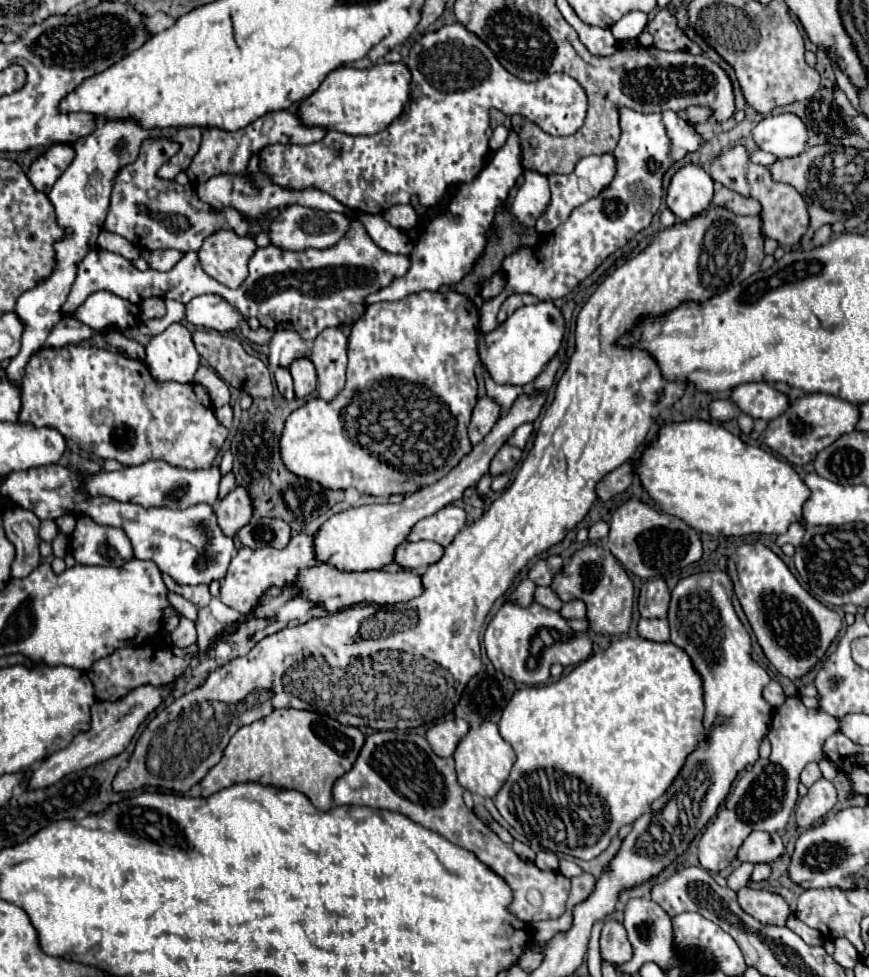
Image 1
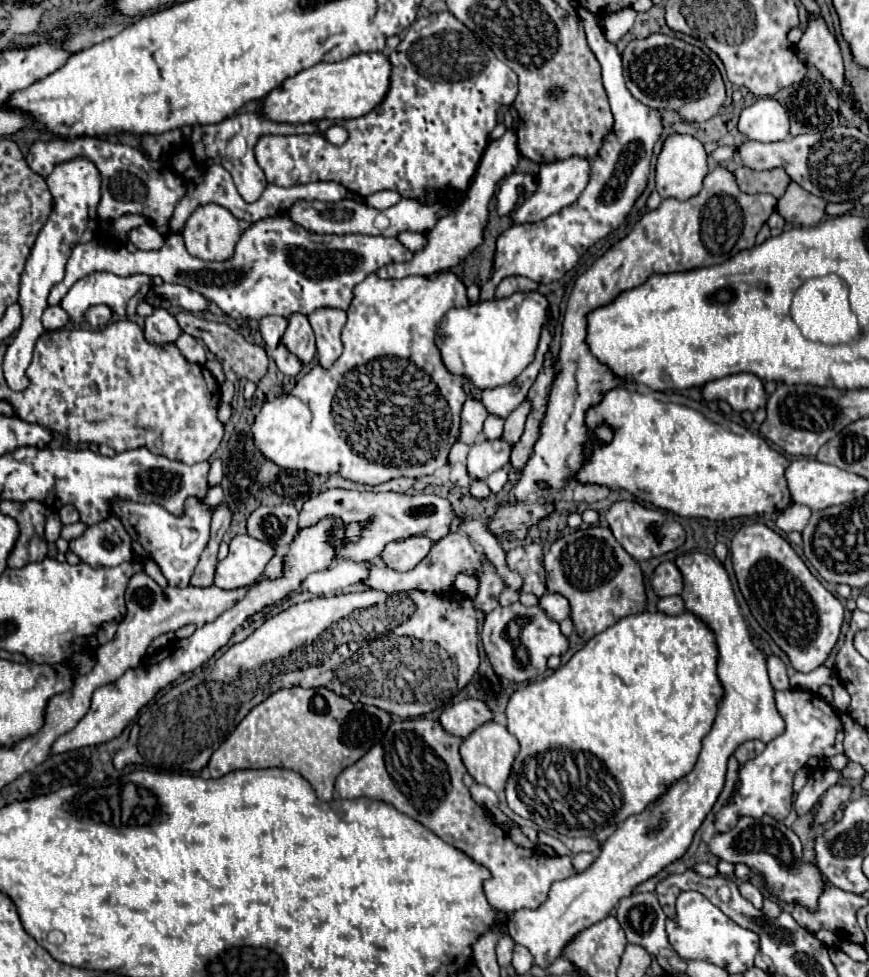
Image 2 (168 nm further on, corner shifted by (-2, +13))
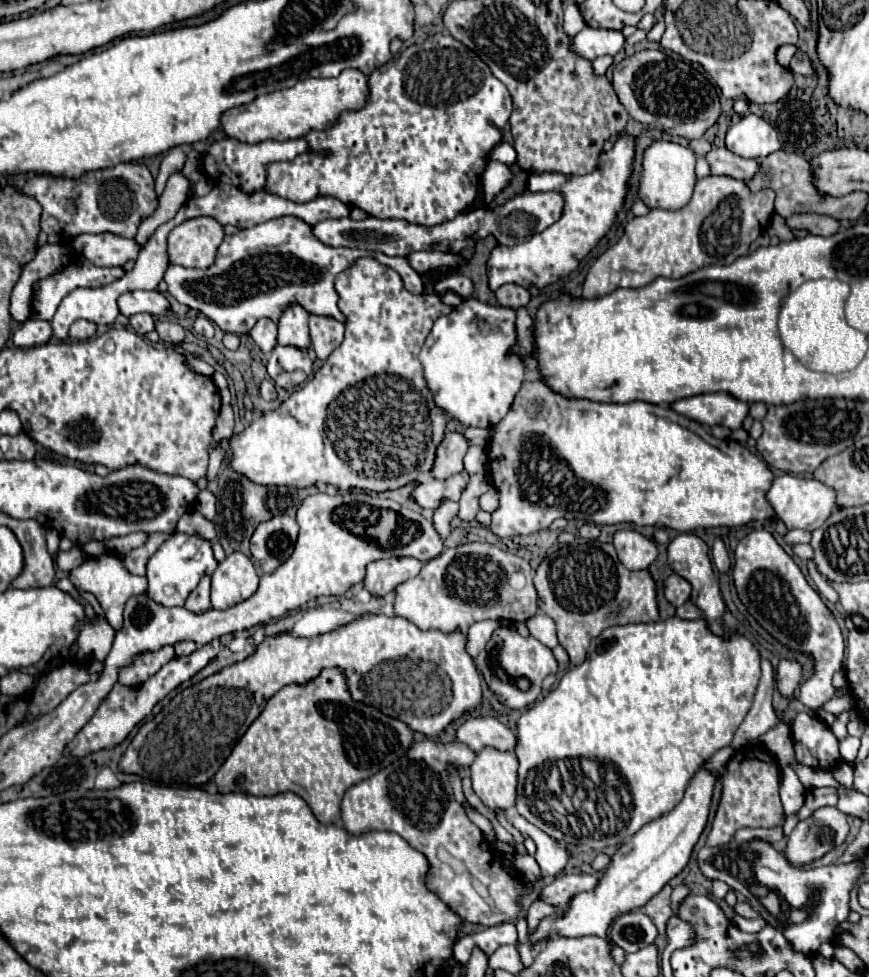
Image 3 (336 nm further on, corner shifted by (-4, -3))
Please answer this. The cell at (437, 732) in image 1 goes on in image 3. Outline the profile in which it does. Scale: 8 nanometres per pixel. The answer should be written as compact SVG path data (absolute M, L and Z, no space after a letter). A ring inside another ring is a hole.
M469 718L457 730L457 740L467 744L473 752L481 752L491 746L501 752L517 746L517 736L505 724L495 718Z

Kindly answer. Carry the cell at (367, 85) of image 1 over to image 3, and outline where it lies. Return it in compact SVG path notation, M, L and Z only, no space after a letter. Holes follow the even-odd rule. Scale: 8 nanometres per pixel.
M345 70L337 78L307 78L291 88L281 88L241 108L229 108L221 114L221 130L235 140L257 144L261 140L293 140L303 138L309 130L321 130L335 124L343 110L357 110L367 100L367 76L359 70Z

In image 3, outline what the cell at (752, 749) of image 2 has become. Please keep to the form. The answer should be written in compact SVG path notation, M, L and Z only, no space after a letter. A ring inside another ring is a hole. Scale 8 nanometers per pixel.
M761 742L745 744L743 748L739 748L727 762L725 772L721 774L723 790L711 824L711 832L707 836L707 846L721 846L731 842L735 832L745 826L749 828L781 826L785 822L785 816L779 800L779 780L781 780L779 764Z

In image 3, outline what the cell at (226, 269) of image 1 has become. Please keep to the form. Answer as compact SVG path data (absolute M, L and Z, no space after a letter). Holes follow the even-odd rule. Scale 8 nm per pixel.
M193 218L169 232L169 262L191 268L207 268L217 256L223 226L213 218Z

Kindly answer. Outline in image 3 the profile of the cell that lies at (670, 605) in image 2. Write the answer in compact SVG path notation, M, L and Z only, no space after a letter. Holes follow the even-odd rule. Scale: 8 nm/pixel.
M687 600L683 606L677 608L677 616L683 620L695 620L695 618L701 618L703 614L701 614L701 610L697 610L697 606L691 600Z

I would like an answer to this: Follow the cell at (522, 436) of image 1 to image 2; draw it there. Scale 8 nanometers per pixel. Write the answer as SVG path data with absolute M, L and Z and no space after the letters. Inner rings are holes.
M489 416L485 420L483 430L485 430L485 434L487 434L489 440L495 440L495 438L501 438L503 426L505 426L505 418L501 418L501 416Z

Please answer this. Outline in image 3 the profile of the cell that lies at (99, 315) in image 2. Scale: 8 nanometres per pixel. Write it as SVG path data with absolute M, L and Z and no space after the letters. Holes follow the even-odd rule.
M77 320L71 324L69 328L69 336L73 340L87 340L91 336L95 336L95 330L97 330L97 324L93 322L87 322L87 320Z

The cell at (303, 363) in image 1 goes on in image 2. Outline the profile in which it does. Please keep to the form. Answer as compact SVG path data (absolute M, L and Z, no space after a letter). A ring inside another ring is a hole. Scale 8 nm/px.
M293 314L289 318L289 326L283 334L283 340L281 340L289 352L293 352L303 364L311 364L315 354L317 354L317 348L315 348L315 336L313 336L313 330L309 326L309 320L307 316L303 314Z

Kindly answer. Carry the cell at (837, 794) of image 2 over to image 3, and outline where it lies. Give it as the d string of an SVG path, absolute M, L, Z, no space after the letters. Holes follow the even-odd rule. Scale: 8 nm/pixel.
M823 806L813 812L813 816L799 820L787 838L785 858L793 866L809 864L811 860L821 858L835 846L841 846L849 834L847 816L833 808Z

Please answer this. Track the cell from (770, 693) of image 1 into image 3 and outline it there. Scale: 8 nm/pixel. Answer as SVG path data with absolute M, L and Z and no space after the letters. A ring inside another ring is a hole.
M781 660L779 666L777 666L777 688L781 694L785 696L791 696L793 690L799 686L801 682L801 676L803 676L803 666L795 660Z

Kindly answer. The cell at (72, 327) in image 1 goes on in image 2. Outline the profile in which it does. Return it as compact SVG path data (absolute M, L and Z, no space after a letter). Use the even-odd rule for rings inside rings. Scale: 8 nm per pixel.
M49 306L43 314L43 326L47 332L65 328L71 322L71 316L67 316L67 312L63 312L61 306Z

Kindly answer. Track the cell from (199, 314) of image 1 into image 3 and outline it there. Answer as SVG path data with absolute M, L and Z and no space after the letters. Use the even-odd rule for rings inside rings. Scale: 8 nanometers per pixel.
M153 290L153 292L127 292L127 294L121 294L119 300L117 300L117 306L119 306L119 312L125 314L125 316L139 314L139 312L159 316L169 308L169 302L161 292Z

